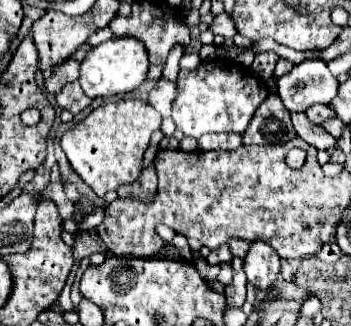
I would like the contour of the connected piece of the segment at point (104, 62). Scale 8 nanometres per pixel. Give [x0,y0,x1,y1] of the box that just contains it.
[80,39,148,99]

